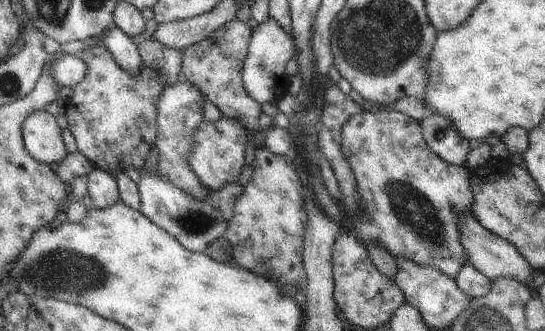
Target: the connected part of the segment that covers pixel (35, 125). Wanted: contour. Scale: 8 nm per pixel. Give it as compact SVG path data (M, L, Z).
M45 109L33 111L22 122L24 147L40 163L60 163L67 155L56 116Z

